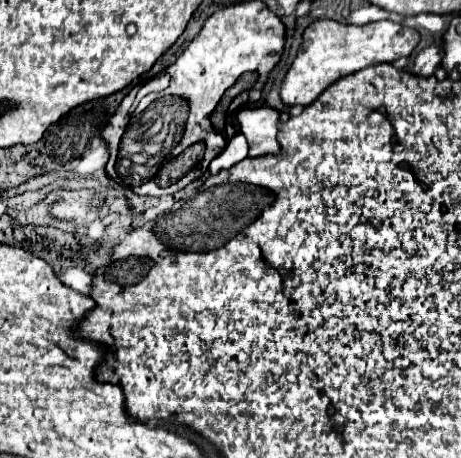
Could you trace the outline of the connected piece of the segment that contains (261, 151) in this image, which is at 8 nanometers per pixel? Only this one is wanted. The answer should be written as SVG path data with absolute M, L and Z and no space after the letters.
M270 106L242 108L236 116L240 132L246 136L250 146L250 156L276 154L280 148L278 126L282 112Z

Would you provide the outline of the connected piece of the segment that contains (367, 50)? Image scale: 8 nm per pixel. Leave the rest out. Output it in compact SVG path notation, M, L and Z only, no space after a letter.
M316 20L304 30L304 42L294 58L290 70L286 72L280 96L284 104L298 104L308 106L312 104L330 84L338 82L340 78L354 74L362 68L394 62L402 56L410 56L412 50L418 46L420 34L414 28L406 28L392 20L370 22L366 26L352 26L342 24L336 20Z

